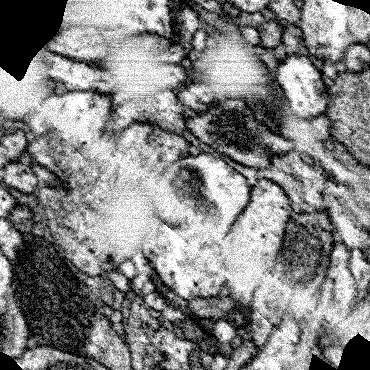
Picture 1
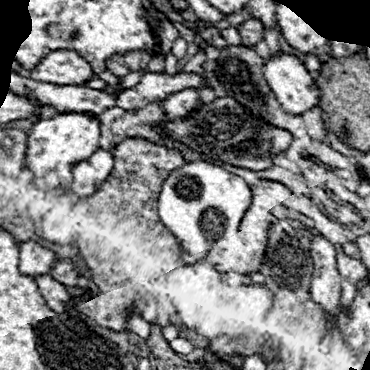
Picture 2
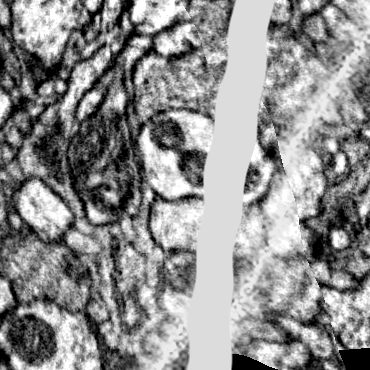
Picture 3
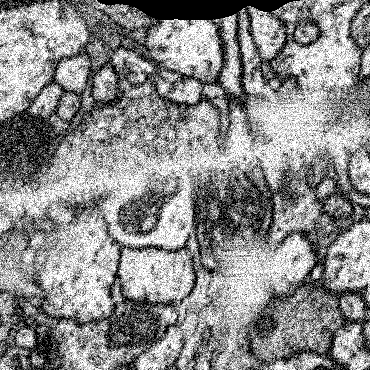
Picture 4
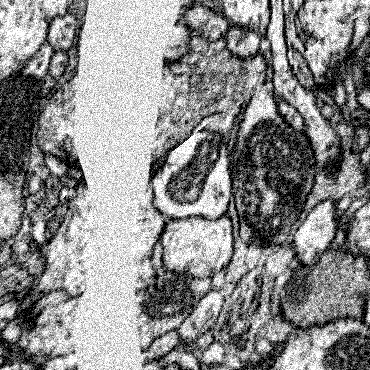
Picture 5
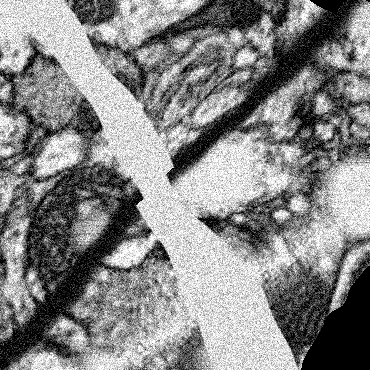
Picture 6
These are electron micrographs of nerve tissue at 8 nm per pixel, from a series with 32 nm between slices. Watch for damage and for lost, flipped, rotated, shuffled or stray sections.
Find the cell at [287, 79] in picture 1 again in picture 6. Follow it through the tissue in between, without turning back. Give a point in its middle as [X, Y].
[67, 148]

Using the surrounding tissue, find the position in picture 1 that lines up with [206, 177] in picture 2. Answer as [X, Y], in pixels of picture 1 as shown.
[207, 172]

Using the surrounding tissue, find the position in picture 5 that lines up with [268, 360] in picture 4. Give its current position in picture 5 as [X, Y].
[303, 325]

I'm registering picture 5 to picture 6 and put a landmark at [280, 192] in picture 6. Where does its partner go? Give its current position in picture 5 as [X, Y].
[54, 235]

